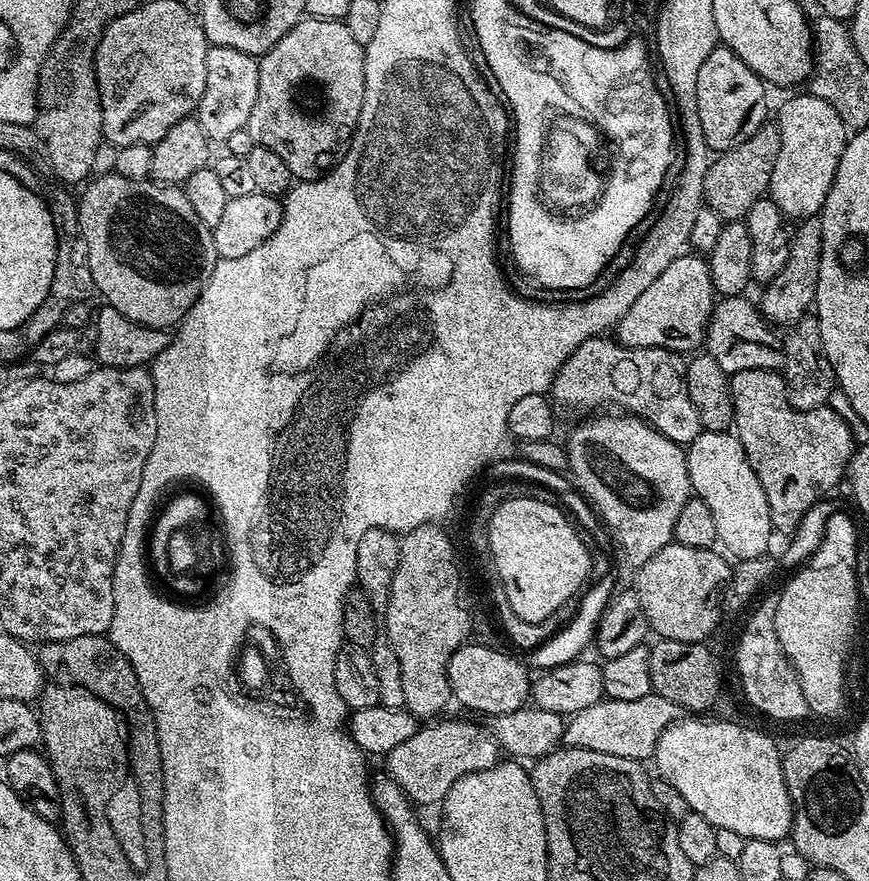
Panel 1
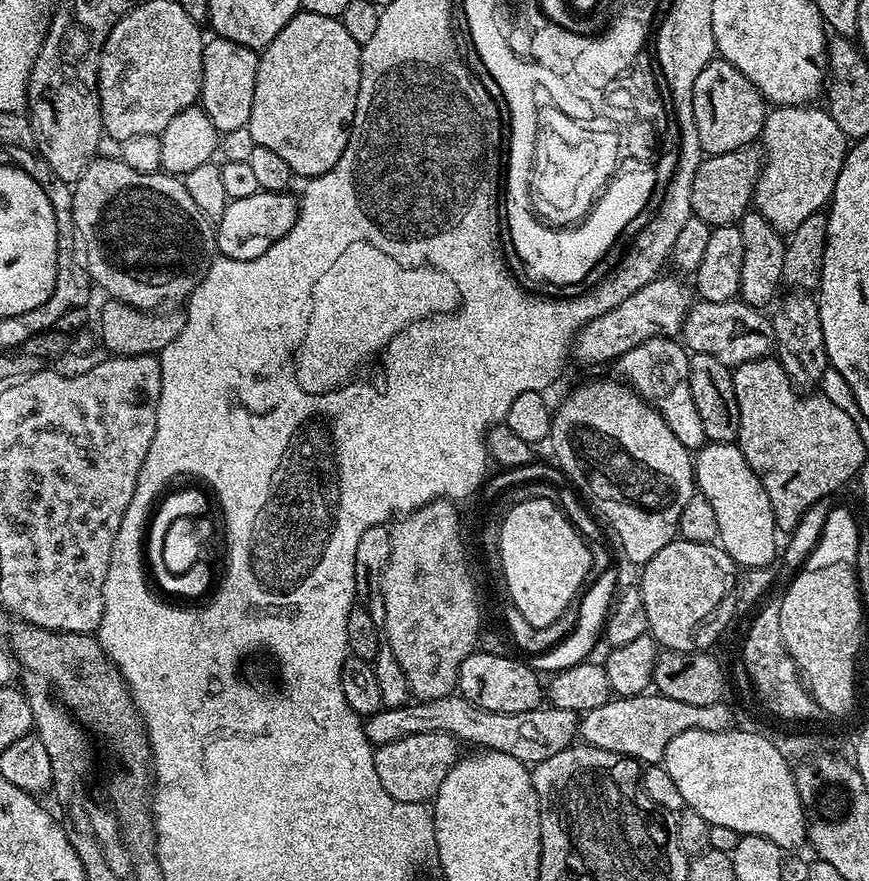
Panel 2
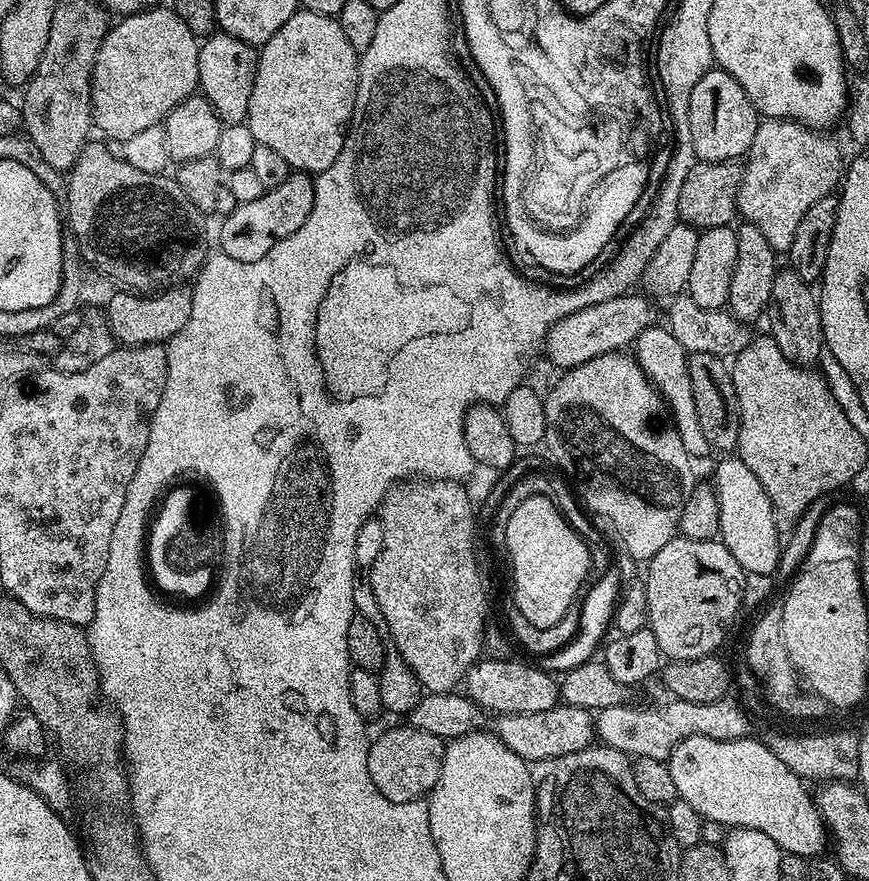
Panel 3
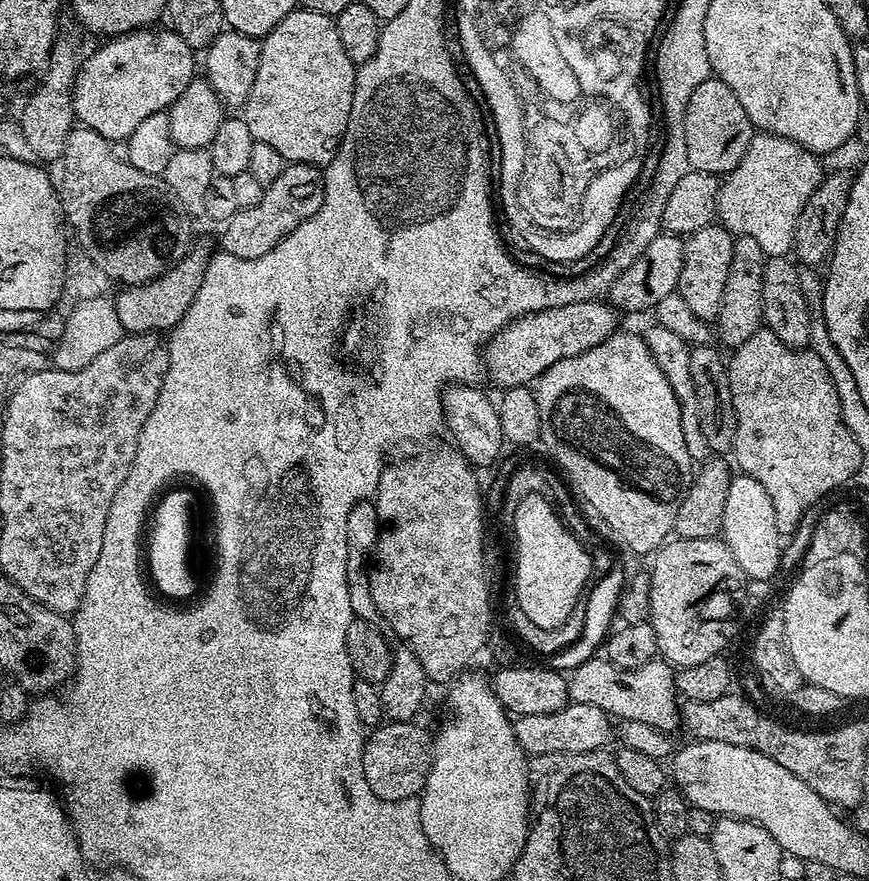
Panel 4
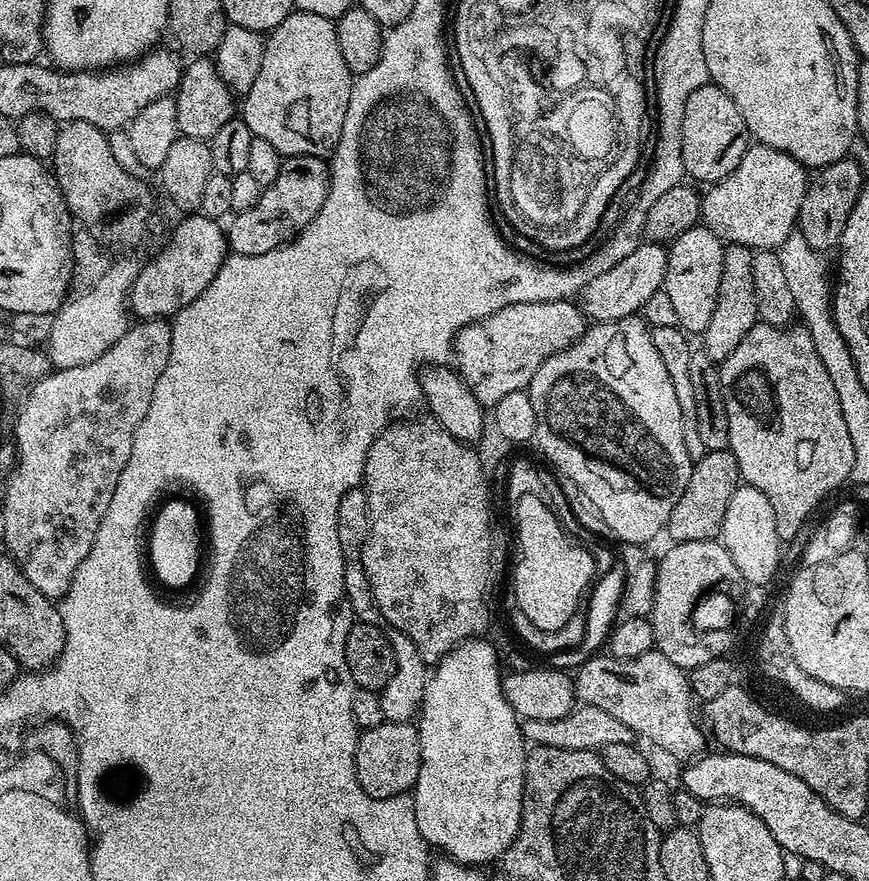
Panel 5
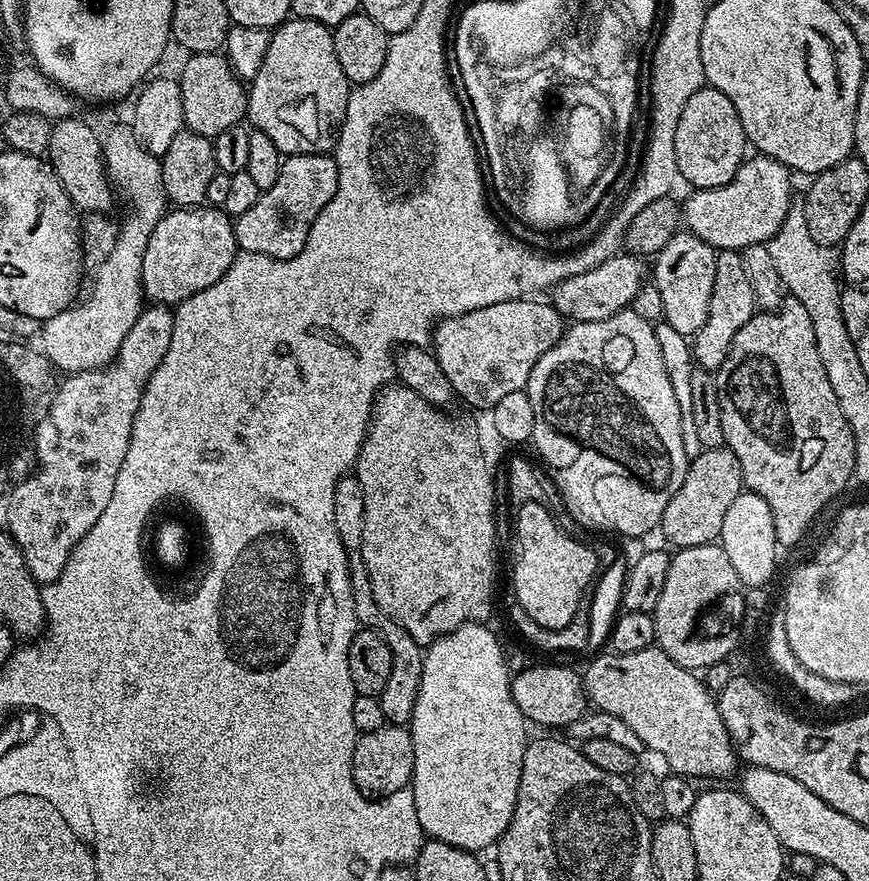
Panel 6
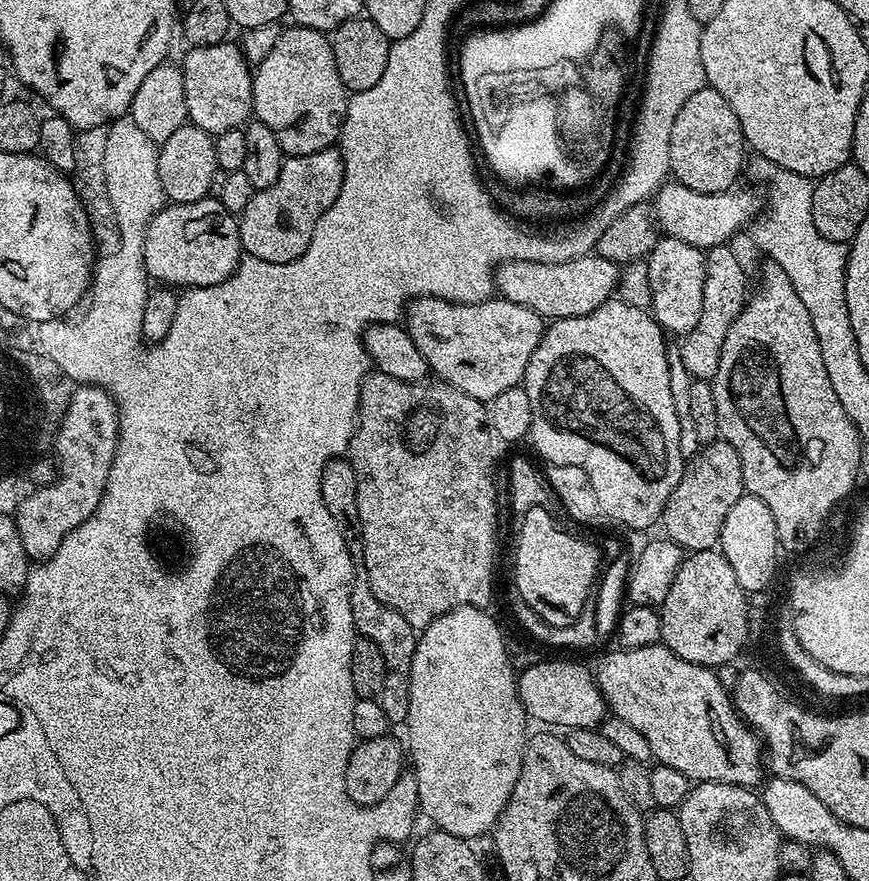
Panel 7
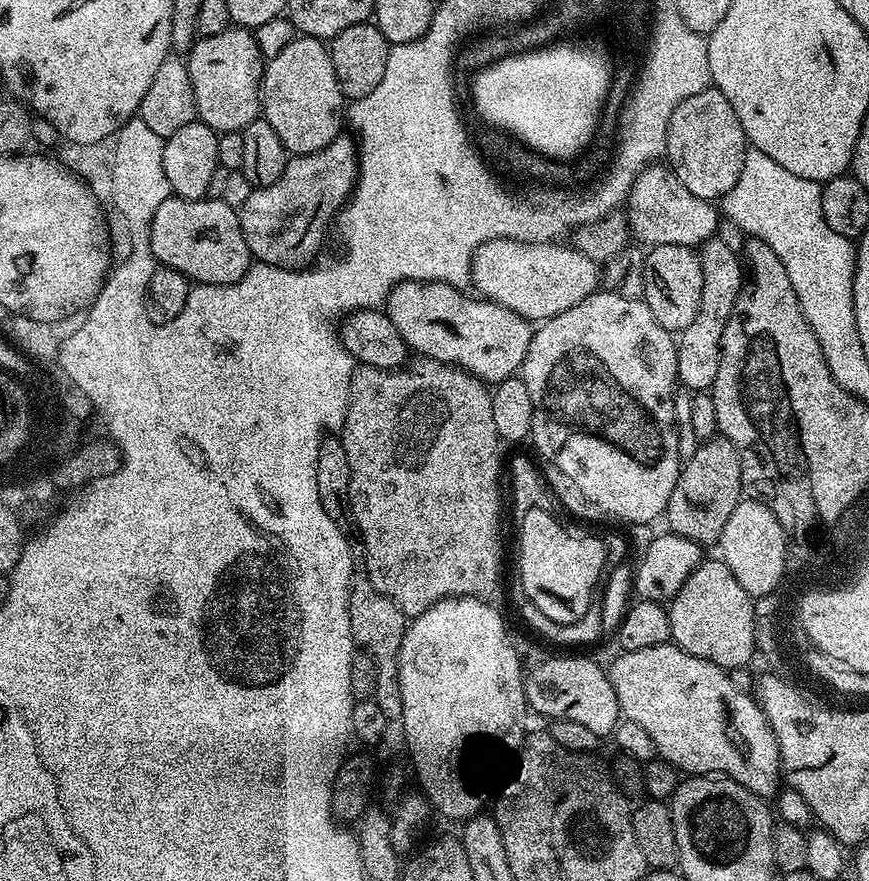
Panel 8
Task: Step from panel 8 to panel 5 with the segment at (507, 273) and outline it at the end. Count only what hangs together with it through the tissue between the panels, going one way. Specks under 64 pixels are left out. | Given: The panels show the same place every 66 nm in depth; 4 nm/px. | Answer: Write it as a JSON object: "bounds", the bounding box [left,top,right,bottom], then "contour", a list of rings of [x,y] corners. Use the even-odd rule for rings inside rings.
{"bounds":[578,242,668,322],"contour":[[[655,242],[641,243],[640,247],[630,254],[630,258],[622,258],[618,266],[606,270],[594,278],[578,294],[578,303],[585,317],[592,322],[621,320],[627,316],[637,315],[644,304],[650,302],[651,296],[663,289],[668,265],[668,248]]]}

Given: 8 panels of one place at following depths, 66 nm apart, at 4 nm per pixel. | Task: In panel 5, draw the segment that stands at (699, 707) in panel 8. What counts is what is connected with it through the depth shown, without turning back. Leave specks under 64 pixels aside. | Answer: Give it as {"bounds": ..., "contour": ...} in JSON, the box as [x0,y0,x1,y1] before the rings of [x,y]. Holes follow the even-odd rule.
{"bounds":[574,650,706,762],"contour":[[[653,650],[633,660],[619,660],[607,654],[591,655],[575,669],[574,683],[580,704],[607,710],[612,717],[626,722],[641,741],[649,740],[683,762],[705,751],[706,732],[698,719],[697,709],[696,712],[692,709],[694,697],[685,669],[674,666],[666,654]]]}

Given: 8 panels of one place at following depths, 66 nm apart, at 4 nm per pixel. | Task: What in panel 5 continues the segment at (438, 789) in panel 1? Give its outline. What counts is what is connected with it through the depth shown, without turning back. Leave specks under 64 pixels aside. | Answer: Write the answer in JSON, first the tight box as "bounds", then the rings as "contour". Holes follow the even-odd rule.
{"bounds":[356,723,420,801],"contour":[[[415,723],[389,724],[365,728],[356,738],[356,773],[358,782],[370,798],[395,801],[405,792],[411,793],[418,782],[418,770],[420,769],[420,734]]]}

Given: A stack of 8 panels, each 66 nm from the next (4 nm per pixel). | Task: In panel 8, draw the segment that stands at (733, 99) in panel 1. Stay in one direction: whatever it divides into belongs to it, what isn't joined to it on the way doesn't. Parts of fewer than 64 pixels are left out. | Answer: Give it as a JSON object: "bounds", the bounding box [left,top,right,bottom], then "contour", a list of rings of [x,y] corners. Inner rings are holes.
{"bounds":[666,86,746,201],"contour":[[[709,86],[703,88],[698,94],[686,98],[670,114],[670,126],[666,137],[666,160],[672,173],[694,194],[703,200],[719,201],[719,196],[724,196],[728,191],[735,189],[740,183],[746,141],[742,122],[738,122],[738,114],[734,114],[734,106],[726,102],[726,98],[717,88]]]}

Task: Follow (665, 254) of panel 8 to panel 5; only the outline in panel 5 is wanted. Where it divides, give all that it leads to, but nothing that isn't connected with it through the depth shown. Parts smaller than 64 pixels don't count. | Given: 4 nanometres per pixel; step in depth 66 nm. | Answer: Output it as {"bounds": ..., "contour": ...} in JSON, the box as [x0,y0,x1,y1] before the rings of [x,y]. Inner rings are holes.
{"bounds":[663,226,725,334],"contour":[[[703,226],[686,230],[686,234],[678,234],[678,238],[671,241],[668,248],[668,265],[663,290],[674,302],[679,327],[685,333],[702,334],[706,330],[706,326],[710,326],[710,317],[714,315],[714,302],[718,302],[718,285],[722,283],[722,258],[725,247],[725,241],[721,240],[718,234],[714,234],[714,230]]]}

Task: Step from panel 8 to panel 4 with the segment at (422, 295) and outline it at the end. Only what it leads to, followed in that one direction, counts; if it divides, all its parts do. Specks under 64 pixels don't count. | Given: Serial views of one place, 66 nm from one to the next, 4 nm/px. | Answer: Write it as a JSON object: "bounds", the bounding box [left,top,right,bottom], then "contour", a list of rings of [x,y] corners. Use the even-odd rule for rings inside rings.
{"bounds":[482,299,618,390],"contour":[[[603,299],[586,302],[571,301],[570,306],[557,308],[547,306],[540,312],[533,312],[531,316],[520,316],[517,320],[512,320],[507,324],[502,331],[492,335],[492,339],[484,345],[482,364],[486,369],[486,376],[489,376],[500,390],[531,385],[539,380],[540,375],[550,366],[554,366],[554,362],[562,358],[574,358],[574,354],[582,354],[598,346],[598,342],[602,342],[607,336],[617,331],[616,316],[618,317],[617,309]]]}

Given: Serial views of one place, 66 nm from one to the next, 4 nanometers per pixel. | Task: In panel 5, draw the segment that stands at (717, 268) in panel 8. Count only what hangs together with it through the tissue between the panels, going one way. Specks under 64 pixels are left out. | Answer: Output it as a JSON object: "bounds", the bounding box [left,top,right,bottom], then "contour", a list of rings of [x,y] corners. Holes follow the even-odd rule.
{"bounds":[702,244,757,362],"contour":[[[728,244],[722,258],[722,283],[718,285],[718,302],[714,302],[714,315],[710,326],[702,333],[703,351],[711,360],[722,362],[734,354],[734,346],[746,338],[746,334],[757,324],[756,298],[754,296],[754,258],[753,249],[741,244]]]}

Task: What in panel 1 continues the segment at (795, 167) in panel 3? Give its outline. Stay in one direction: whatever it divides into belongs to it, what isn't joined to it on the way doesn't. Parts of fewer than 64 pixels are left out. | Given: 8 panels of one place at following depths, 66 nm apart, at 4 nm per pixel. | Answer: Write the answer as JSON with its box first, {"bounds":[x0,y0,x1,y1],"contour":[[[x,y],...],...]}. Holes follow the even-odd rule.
{"bounds":[767,94,850,222],"contour":[[[811,94],[803,95],[790,97],[774,116],[774,123],[780,130],[780,149],[767,191],[778,210],[792,222],[819,217],[850,135],[830,102]]]}

